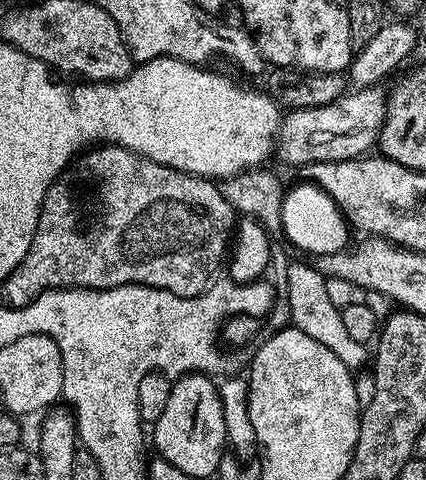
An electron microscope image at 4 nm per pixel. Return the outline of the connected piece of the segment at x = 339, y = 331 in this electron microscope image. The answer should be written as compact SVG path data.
M293 263L287 269L287 307L291 317L292 326L299 331L313 337L315 341L332 349L341 363L352 371L360 370L366 359L368 362L369 351L366 344L354 341L346 332L343 325L341 312L331 303L327 294L326 277L320 274L316 266L305 263Z

